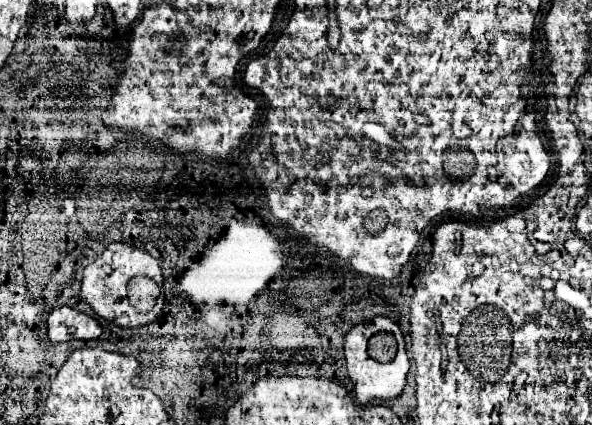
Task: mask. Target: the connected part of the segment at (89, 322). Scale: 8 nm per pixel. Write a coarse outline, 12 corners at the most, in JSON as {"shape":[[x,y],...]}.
{"shape":[[68,306],[54,308],[48,340],[92,340],[100,324]]}

